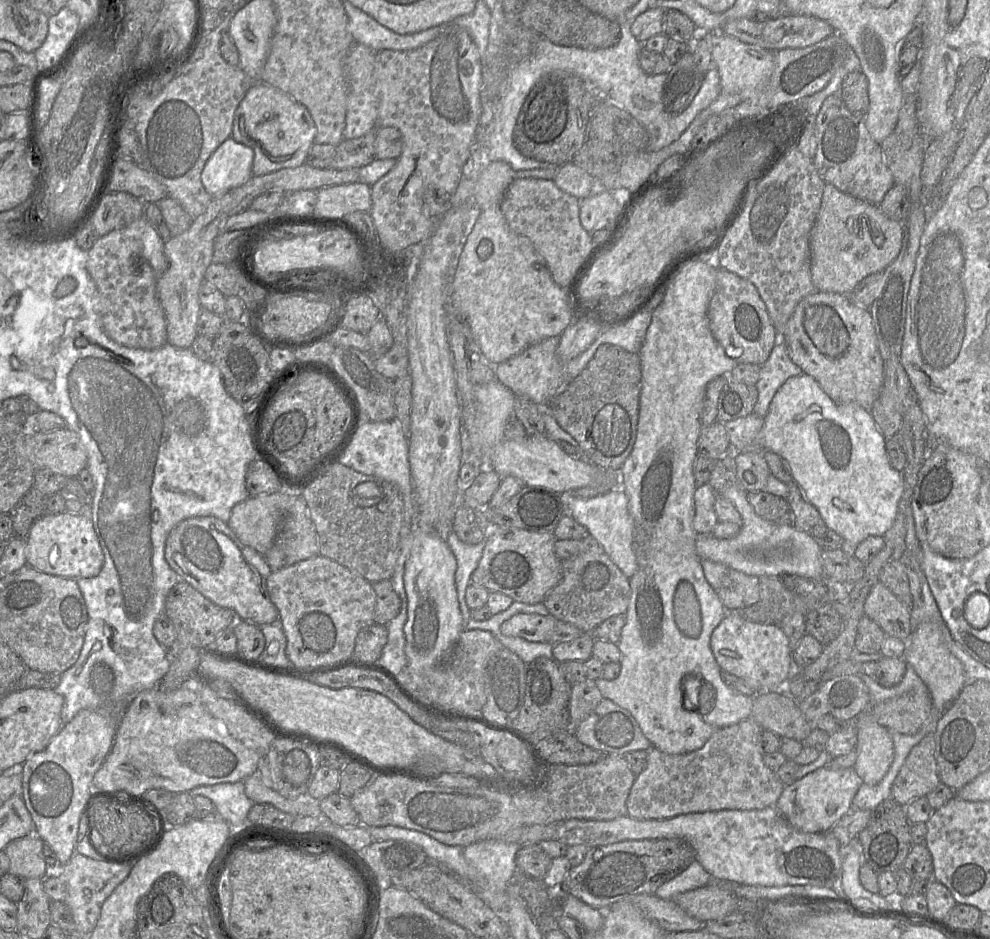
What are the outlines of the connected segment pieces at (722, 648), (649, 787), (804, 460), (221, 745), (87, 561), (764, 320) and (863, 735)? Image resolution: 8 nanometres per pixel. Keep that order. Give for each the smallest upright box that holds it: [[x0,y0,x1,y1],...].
[[710,611,792,692],[627,718,784,820],[754,374,904,548],[92,681,262,794],[26,511,104,579],[708,268,778,365],[854,706,894,785]]

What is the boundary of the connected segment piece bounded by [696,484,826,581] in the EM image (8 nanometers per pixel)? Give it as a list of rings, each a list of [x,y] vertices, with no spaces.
[[[740,484],[731,486],[721,495],[731,501],[740,513],[742,517],[741,529],[739,534],[731,539],[719,539],[712,533],[698,534],[696,540],[696,551],[701,559],[718,562],[724,564],[728,568],[757,577],[797,575],[826,581],[821,562],[821,552],[823,549],[811,535],[795,526],[773,524],[758,516],[752,505],[747,500],[747,491],[744,490]]]

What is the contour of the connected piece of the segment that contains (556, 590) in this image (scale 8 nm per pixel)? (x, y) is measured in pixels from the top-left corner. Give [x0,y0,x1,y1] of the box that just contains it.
[542,535,631,663]

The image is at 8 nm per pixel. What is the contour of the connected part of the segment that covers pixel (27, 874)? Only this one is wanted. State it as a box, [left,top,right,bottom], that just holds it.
[4,835,52,880]

